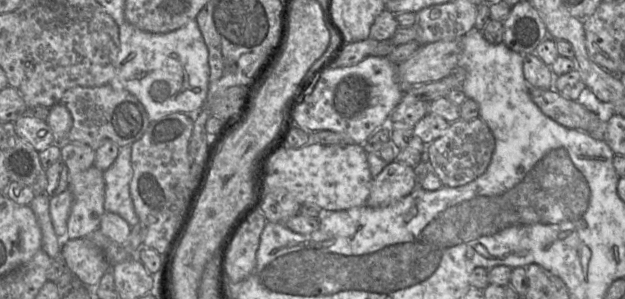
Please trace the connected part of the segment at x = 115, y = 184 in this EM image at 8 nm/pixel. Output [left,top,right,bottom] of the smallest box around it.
[104,145,139,227]

